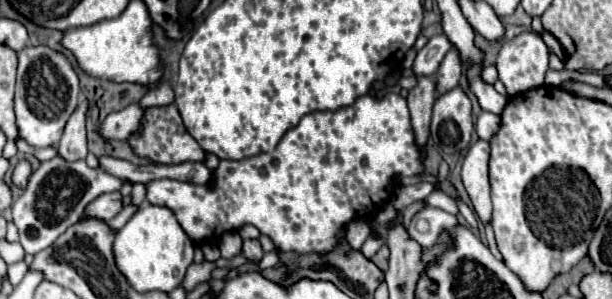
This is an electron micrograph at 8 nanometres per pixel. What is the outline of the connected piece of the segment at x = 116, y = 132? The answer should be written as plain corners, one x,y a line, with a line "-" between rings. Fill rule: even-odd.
139,103
125,107
119,113
111,113
103,125
99,125
99,133
105,139
129,139
135,129
139,129
139,117
143,117
143,109

